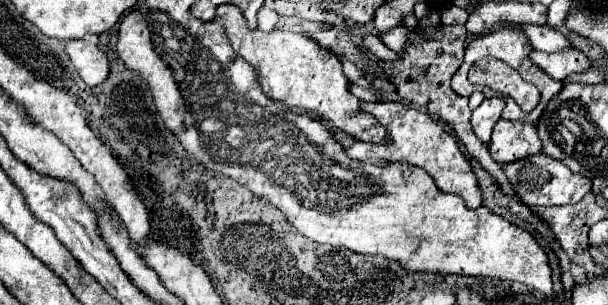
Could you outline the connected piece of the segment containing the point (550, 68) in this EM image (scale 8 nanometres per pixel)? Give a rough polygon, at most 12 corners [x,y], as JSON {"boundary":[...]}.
{"boundary":[[575,48],[561,52],[531,50],[531,62],[553,80],[591,68]]}

